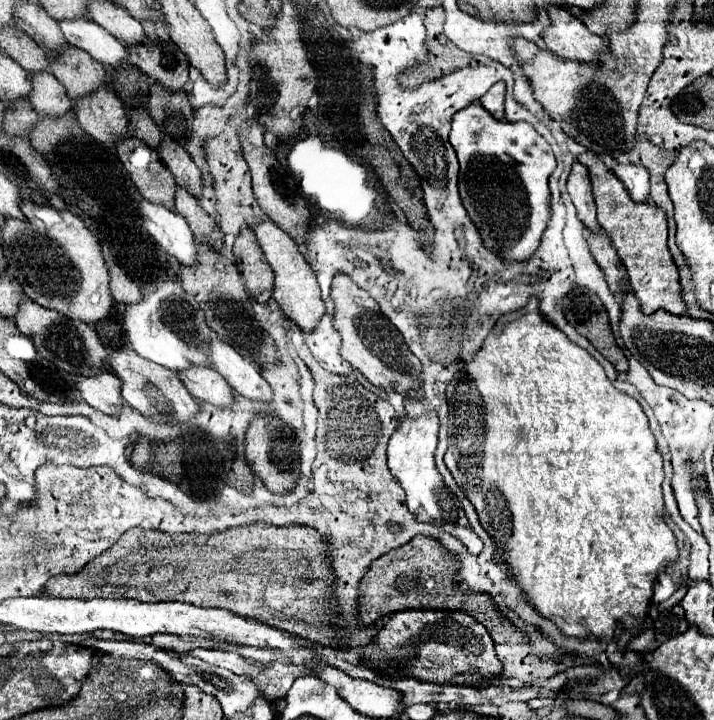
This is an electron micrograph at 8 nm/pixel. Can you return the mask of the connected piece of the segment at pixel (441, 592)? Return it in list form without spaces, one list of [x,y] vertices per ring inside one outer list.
[[[414,536],[408,544],[378,558],[366,572],[360,586],[360,620],[374,624],[378,618],[408,608],[462,610],[486,626],[490,638],[498,642],[526,642],[526,634],[514,628],[488,594],[474,594],[456,582],[460,560],[432,536]]]

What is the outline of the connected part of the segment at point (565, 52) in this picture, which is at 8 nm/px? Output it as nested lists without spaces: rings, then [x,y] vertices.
[[[546,6],[550,12],[552,26],[542,32],[546,48],[564,60],[594,62],[606,48],[604,38],[592,34],[568,6]]]

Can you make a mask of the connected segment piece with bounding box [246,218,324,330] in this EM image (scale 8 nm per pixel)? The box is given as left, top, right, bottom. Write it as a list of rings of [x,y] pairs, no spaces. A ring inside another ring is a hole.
[[[254,218],[246,220],[246,224],[252,230],[258,248],[264,254],[264,260],[268,262],[268,266],[274,272],[272,298],[282,308],[284,316],[288,316],[294,324],[298,324],[304,330],[314,330],[320,316],[324,314],[324,302],[320,298],[320,288],[316,284],[316,274],[310,270],[308,262],[304,260],[304,256],[300,254],[300,250],[292,242],[292,238],[284,230],[280,230],[276,224],[260,222],[260,220],[254,220]]]

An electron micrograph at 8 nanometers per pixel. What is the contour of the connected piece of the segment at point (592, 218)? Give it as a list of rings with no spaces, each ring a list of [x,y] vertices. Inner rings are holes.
[[[574,160],[570,176],[566,180],[566,190],[578,210],[578,218],[588,226],[590,230],[602,230],[596,222],[596,204],[592,196],[592,184],[590,184],[590,174],[584,164]]]

